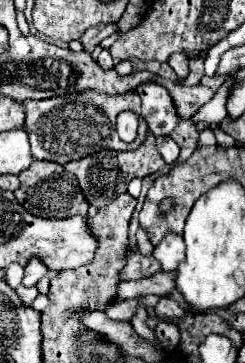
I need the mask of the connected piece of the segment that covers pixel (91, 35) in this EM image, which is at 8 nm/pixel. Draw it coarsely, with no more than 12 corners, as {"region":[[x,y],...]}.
{"region":[[115,24],[95,26],[81,36],[85,52],[93,52],[103,38],[115,32]]}

